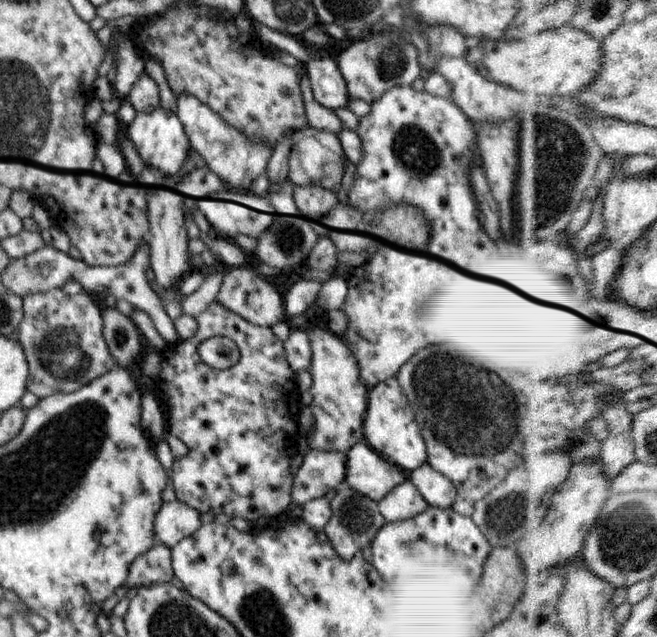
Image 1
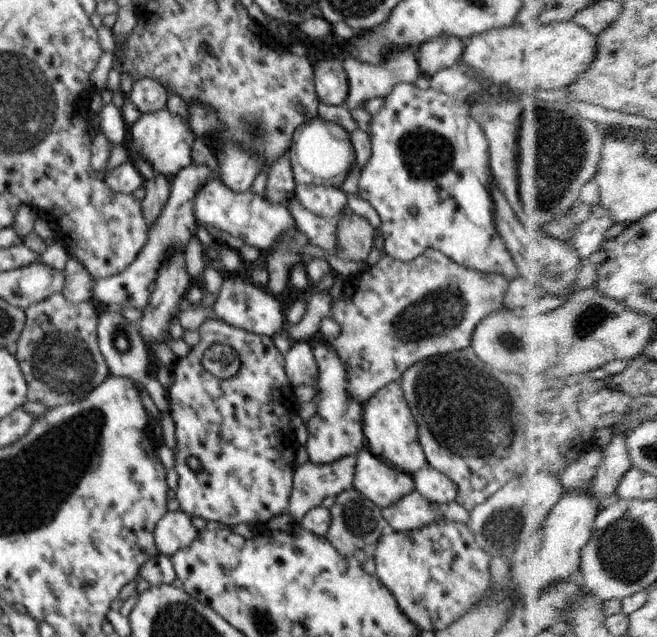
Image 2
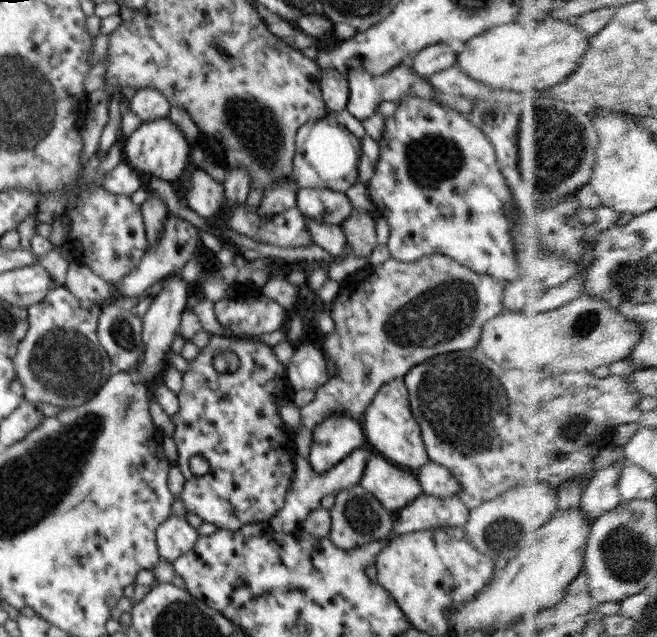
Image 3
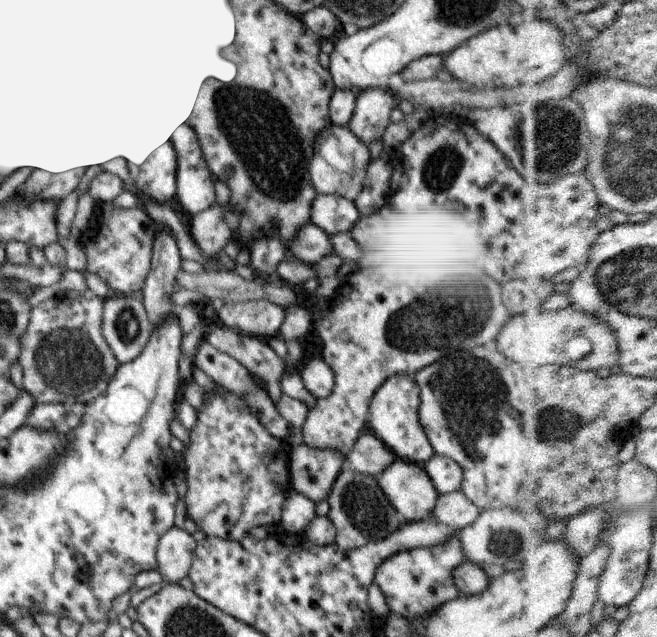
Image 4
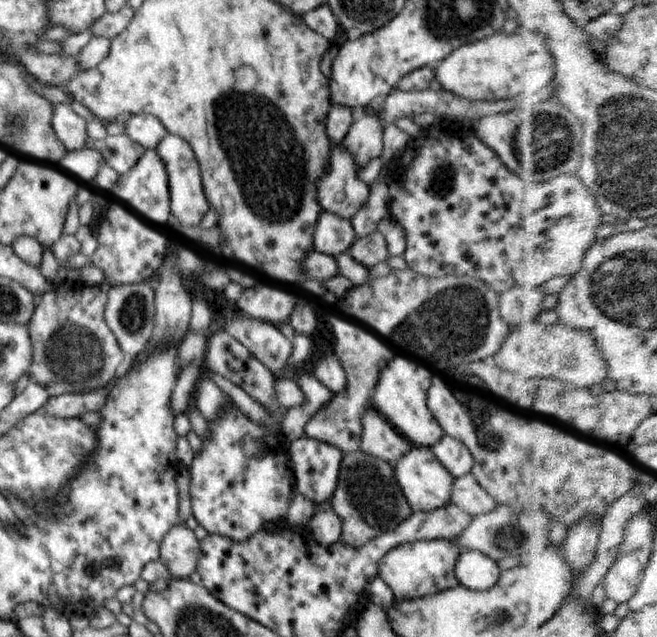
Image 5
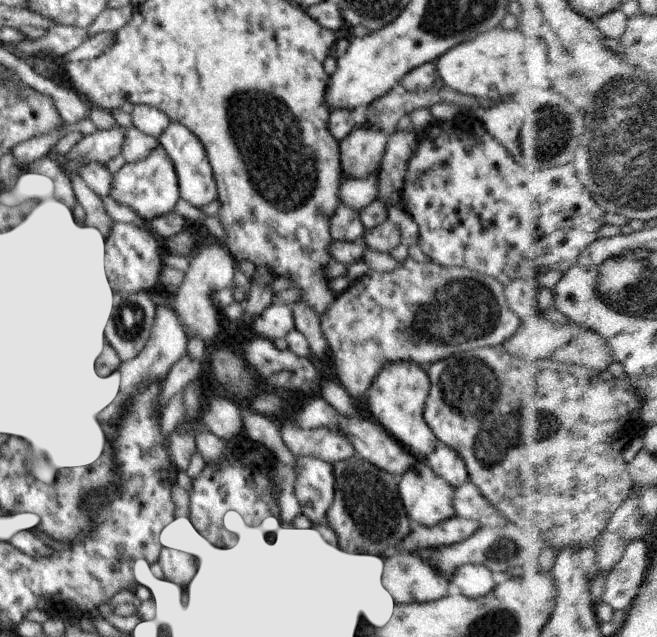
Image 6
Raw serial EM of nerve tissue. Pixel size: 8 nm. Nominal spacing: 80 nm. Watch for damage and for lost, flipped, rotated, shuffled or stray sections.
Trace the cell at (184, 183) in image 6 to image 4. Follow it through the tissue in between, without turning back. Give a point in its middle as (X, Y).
(195, 185)

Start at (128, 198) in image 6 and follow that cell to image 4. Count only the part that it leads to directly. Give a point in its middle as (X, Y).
(152, 168)

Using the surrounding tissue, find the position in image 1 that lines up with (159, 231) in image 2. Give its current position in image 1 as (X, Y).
(161, 222)

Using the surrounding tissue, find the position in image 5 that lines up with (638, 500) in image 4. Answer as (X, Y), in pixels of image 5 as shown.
(645, 486)

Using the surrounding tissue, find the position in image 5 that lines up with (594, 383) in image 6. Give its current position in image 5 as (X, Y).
(586, 400)

